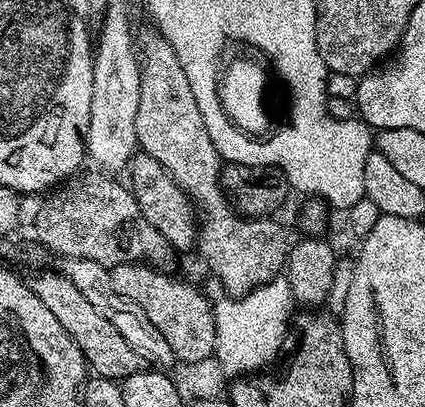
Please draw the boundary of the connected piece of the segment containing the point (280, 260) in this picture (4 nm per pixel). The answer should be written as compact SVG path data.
M150 29L139 35L139 62L141 64L141 80L139 81L139 113L135 113L135 133L137 134L137 146L142 151L146 151L151 157L155 157L155 161L159 161L159 165L163 165L163 169L167 169L167 173L173 180L181 186L181 190L189 196L190 200L199 208L199 230L197 233L197 242L195 244L196 254L201 254L201 259L210 267L215 278L224 285L225 290L231 295L246 295L247 292L253 291L259 285L263 285L267 281L271 281L276 275L282 274L285 270L287 262L287 242L285 243L285 231L276 222L276 218L268 219L251 219L238 213L233 204L229 202L225 191L221 188L220 178L223 160L220 153L215 149L215 145L211 145L211 136L207 134L207 125L203 125L203 113L199 113L199 105L195 105L195 93L191 93L191 81L187 81L187 73L183 73L183 65L179 65L179 57L175 57L175 49L171 49L171 45L161 36L160 31Z

